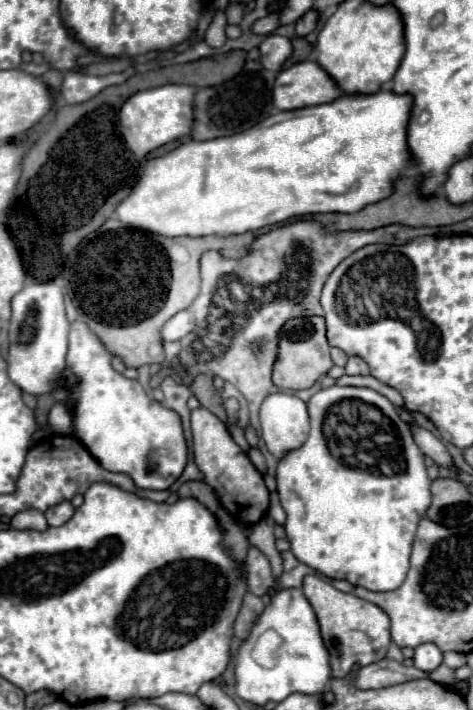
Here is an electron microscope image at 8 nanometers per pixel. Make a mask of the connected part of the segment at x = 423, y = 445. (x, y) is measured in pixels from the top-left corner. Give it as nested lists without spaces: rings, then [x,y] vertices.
[[[411,423],[409,429],[411,429],[413,437],[415,437],[415,443],[419,445],[419,449],[421,449],[425,455],[429,455],[437,465],[449,467],[451,471],[455,471],[449,451],[445,449],[445,445],[443,445],[431,431],[427,431],[427,429],[423,429],[423,427],[415,425],[415,423]]]

